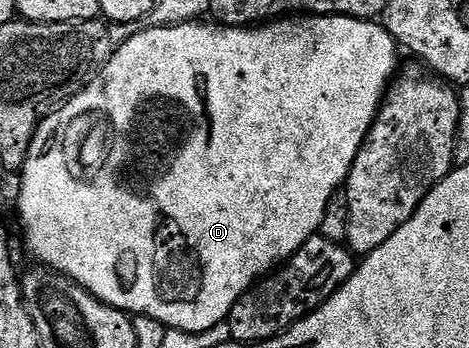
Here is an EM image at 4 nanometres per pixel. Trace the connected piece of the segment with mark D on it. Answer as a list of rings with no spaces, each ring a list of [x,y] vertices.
[[[353,16],[281,18],[276,22],[262,23],[260,26],[222,26],[217,22],[194,22],[192,24],[180,24],[174,28],[145,28],[139,34],[135,34],[135,38],[116,45],[112,56],[103,66],[100,74],[82,92],[66,100],[57,111],[50,114],[35,130],[35,138],[29,147],[25,166],[19,173],[21,193],[17,196],[17,212],[21,215],[21,228],[25,231],[25,244],[29,247],[30,254],[37,259],[36,263],[38,265],[66,276],[74,284],[87,289],[96,300],[110,304],[112,308],[118,308],[120,312],[126,314],[159,318],[159,322],[163,322],[168,329],[178,328],[184,332],[202,332],[203,330],[211,330],[211,326],[216,324],[226,323],[229,319],[231,306],[235,306],[235,302],[239,302],[239,298],[243,293],[249,291],[258,280],[268,276],[270,272],[284,264],[286,260],[290,260],[299,250],[299,246],[303,246],[303,242],[307,242],[311,237],[318,235],[328,203],[331,202],[331,198],[336,192],[342,191],[351,166],[371,130],[378,110],[381,108],[385,93],[398,71],[397,52],[399,53],[399,45],[397,41],[391,38],[391,34],[384,26],[373,20],[357,20]]]

